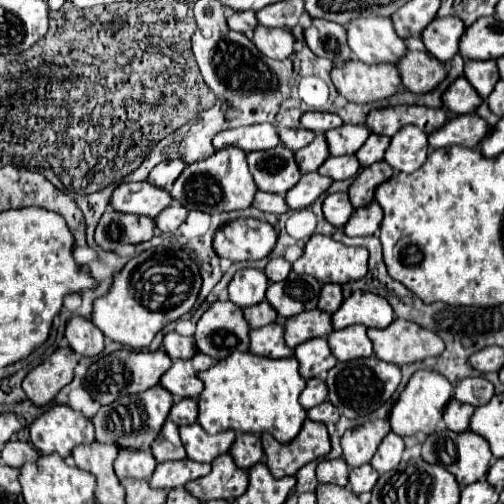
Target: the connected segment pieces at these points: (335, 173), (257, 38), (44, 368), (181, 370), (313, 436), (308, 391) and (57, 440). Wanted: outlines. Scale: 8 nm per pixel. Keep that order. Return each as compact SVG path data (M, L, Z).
M345 155L345 157L329 157L321 167L319 173L327 175L335 181L355 177L359 171L359 161L355 155Z
M259 25L253 33L253 43L271 59L287 59L293 53L295 37L289 29L267 29Z
M57 349L23 379L25 395L37 407L49 405L57 397L57 393L73 381L75 365L77 355L73 353L73 349Z
M197 353L193 359L181 359L171 365L171 369L161 377L161 385L171 391L175 397L191 397L197 399L203 391L203 381L199 381L197 373L205 371L213 365L213 359Z
M305 419L299 435L291 443L283 445L269 433L263 433L261 441L265 449L265 463L273 477L295 475L303 465L323 459L331 451L327 427L311 419Z
M319 377L309 379L309 381L307 381L305 391L303 391L303 393L301 393L301 397L299 397L301 405L305 407L305 411L309 411L311 407L315 407L315 405L323 403L325 399L327 399L327 385L325 385L325 381L323 381L323 379L319 379Z
M53 405L41 417L37 417L31 425L31 441L43 453L57 453L67 459L77 445L89 445L95 441L93 423L79 411Z

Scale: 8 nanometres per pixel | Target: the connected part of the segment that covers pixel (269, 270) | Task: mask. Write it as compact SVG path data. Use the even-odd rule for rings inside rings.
M271 259L267 263L267 267L265 267L265 275L267 275L267 279L271 283L277 283L281 279L287 279L289 271L291 271L291 263L285 261L285 259Z

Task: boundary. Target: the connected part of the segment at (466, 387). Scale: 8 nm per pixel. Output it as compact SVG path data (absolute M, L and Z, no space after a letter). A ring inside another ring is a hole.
M467 377L455 387L455 399L461 403L469 403L473 407L489 403L491 397L493 397L493 385L485 377Z

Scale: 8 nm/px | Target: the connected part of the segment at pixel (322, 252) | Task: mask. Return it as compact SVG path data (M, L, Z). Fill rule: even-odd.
M313 235L303 255L293 263L295 273L307 273L321 283L347 283L367 275L369 253L363 247L347 247L331 237Z

